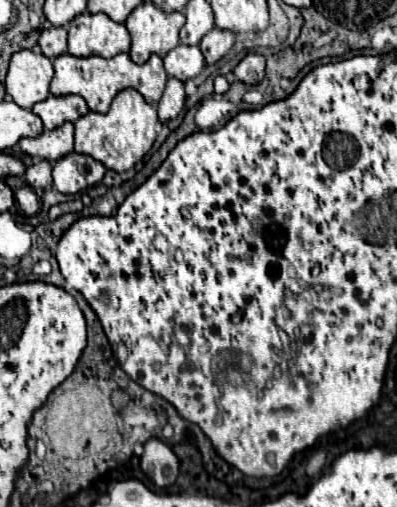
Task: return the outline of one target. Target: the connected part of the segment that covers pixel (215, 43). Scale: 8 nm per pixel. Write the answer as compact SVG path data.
M219 28L207 32L199 44L205 56L205 64L215 64L217 60L221 60L231 50L233 44L235 44L235 36L231 36L231 32L219 32Z

